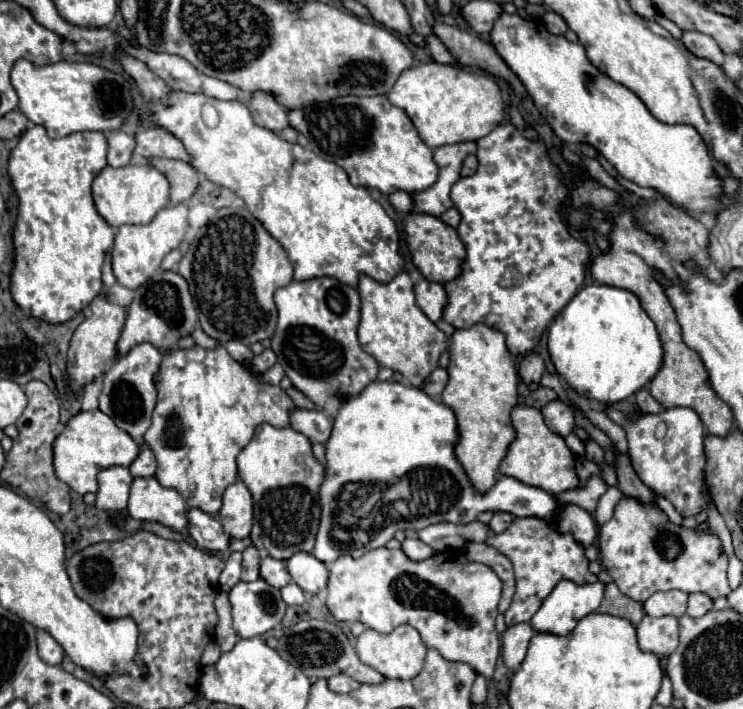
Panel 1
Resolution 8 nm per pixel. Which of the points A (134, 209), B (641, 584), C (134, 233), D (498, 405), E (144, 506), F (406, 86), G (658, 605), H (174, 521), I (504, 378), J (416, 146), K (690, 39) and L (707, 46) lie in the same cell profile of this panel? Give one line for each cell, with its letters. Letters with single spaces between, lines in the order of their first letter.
A
B
C
D I
E H
F
G
J
K L

